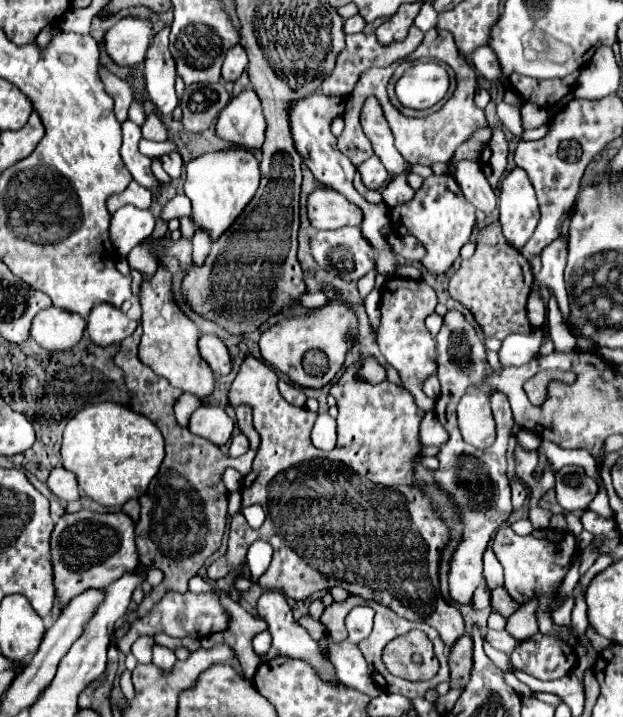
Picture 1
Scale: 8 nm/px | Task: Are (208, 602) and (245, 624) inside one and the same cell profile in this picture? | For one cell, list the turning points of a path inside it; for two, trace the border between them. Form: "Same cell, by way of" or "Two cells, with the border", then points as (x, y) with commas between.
Two cells, with the border (201, 639), (228, 628), (230, 618), (217, 592)

